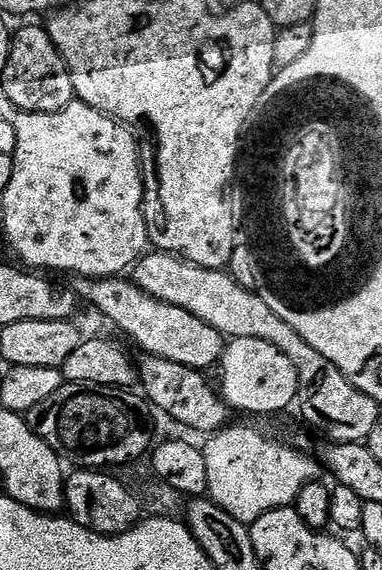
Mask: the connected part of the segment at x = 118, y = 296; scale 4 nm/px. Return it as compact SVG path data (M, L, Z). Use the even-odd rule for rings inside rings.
M72 275L69 287L82 303L84 300L92 304L117 331L124 332L143 354L159 356L163 360L196 370L214 369L218 365L223 359L225 347L223 333L213 330L209 322L201 322L201 318L189 314L189 310L181 310L181 306L169 306L169 302L146 296L130 279L123 279L118 275L107 279Z

